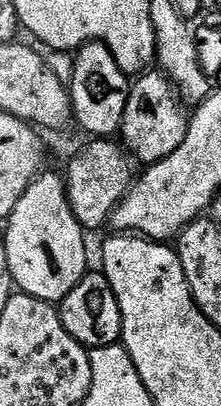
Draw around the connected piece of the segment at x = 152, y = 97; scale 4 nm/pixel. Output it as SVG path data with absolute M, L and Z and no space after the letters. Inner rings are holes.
M145 72L131 83L126 112L118 135L125 150L137 163L151 164L161 162L170 156L186 140L189 115L184 114L185 107L178 97L172 81L162 72Z

